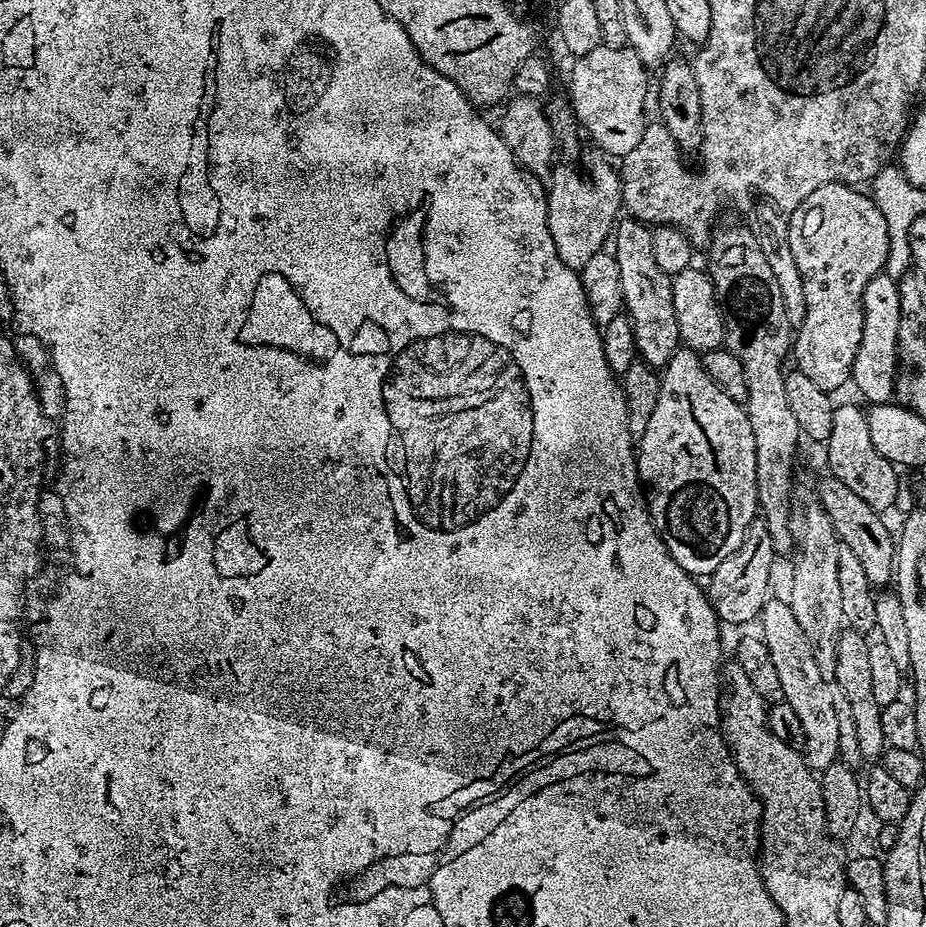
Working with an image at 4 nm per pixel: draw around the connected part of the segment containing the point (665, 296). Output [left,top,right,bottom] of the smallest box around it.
[614,218,681,369]

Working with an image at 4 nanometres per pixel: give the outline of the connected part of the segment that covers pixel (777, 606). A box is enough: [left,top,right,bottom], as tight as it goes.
[758,598,838,770]

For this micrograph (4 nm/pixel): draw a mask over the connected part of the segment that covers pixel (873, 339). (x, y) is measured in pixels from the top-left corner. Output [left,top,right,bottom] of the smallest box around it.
[851,276,900,405]

